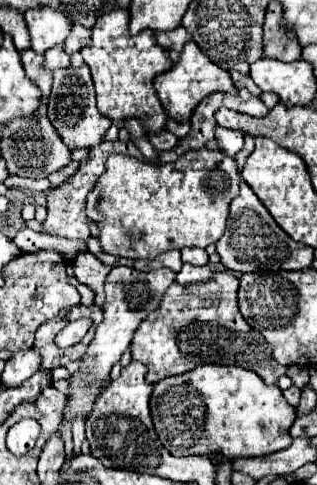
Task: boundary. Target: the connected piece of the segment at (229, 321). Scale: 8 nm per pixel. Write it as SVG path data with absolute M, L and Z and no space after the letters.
M216 272L210 280L188 284L188 286L180 286L178 282L174 282L166 290L160 306L152 314L148 314L148 318L144 318L144 322L138 326L132 340L132 360L138 360L148 368L148 374L146 374L148 384L156 384L164 378L178 376L200 364L230 364L230 366L248 368L256 372L266 384L276 384L278 378L286 374L286 368L274 360L272 350L268 342L264 340L264 336L256 332L254 328L250 328L248 322L242 318L238 310L236 292L238 292L238 278L232 276L230 272Z

